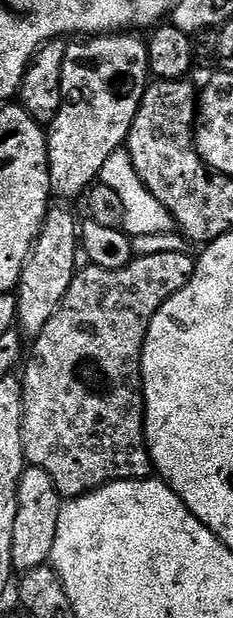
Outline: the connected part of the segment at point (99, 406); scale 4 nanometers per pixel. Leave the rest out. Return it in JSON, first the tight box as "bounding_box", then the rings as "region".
{"bounding_box":[21,252,194,500],"region":[[[159,252],[158,255],[147,255],[145,257],[134,257],[123,268],[108,270],[99,268],[92,264],[78,269],[71,280],[71,288],[63,296],[61,306],[47,320],[43,332],[38,334],[32,343],[33,355],[24,363],[25,378],[21,382],[21,443],[25,449],[25,460],[30,466],[43,468],[47,476],[55,484],[57,493],[62,499],[72,500],[81,497],[82,494],[96,490],[98,486],[107,486],[110,482],[128,482],[148,478],[151,474],[151,463],[149,460],[149,448],[145,445],[145,386],[141,382],[141,349],[145,347],[145,337],[149,331],[151,320],[155,312],[175,292],[179,292],[188,282],[193,279],[194,259],[188,254],[179,252]]]}

